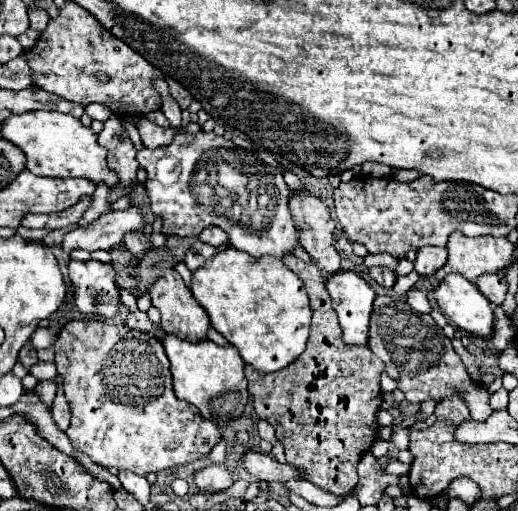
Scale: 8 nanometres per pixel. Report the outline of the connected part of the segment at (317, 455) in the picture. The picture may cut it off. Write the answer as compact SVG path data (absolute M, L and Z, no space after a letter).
M294 255L282 259L306 285L312 307L312 331L306 351L288 367L262 375L246 365L248 391L260 419L274 425L284 445L286 463L300 467L304 479L330 493L350 493L358 483L356 465L378 437L376 413L382 403L380 375L384 363L368 347L348 347L342 341L338 317L332 309L322 271Z

